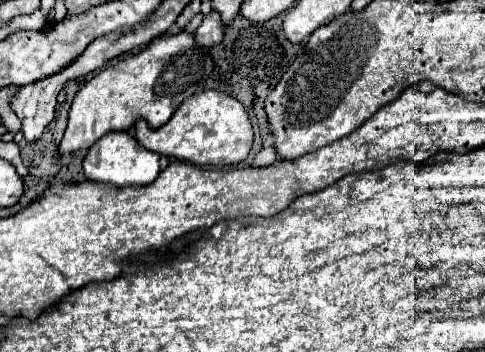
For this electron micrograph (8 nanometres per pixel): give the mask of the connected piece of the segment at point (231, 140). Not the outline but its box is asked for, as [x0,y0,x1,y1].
[135,91,253,167]

